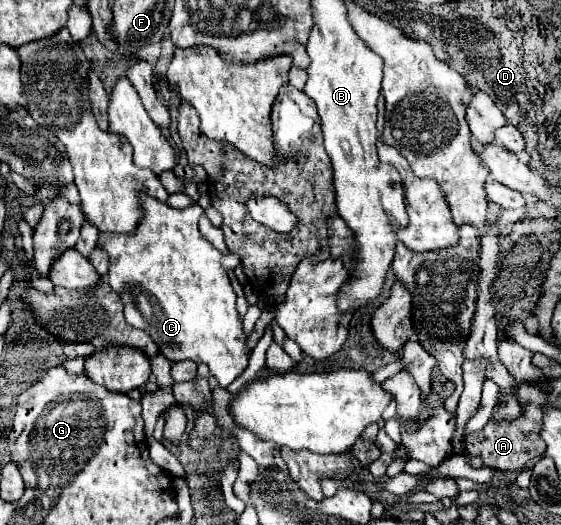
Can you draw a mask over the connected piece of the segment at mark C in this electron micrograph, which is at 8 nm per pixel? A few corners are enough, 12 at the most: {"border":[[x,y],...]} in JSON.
{"border":[[142,194],[100,234],[130,326],[222,388],[248,366],[224,256],[198,204]]}

